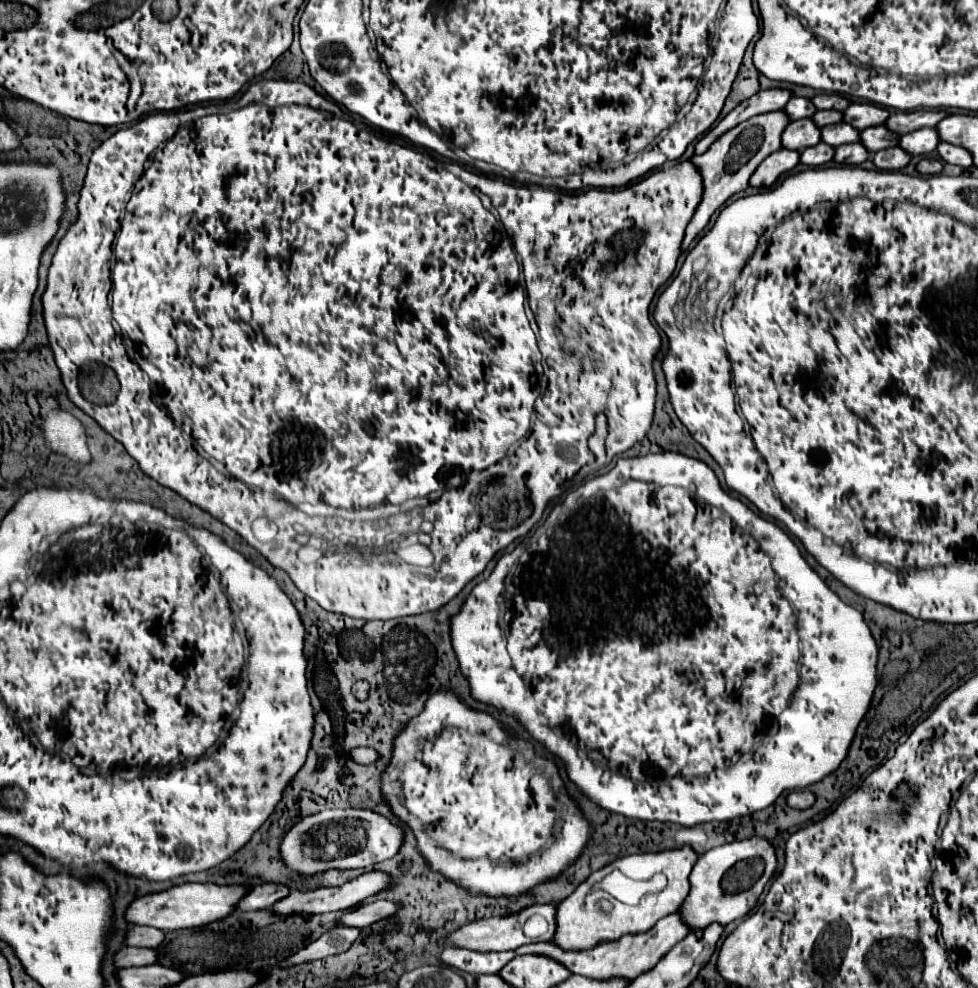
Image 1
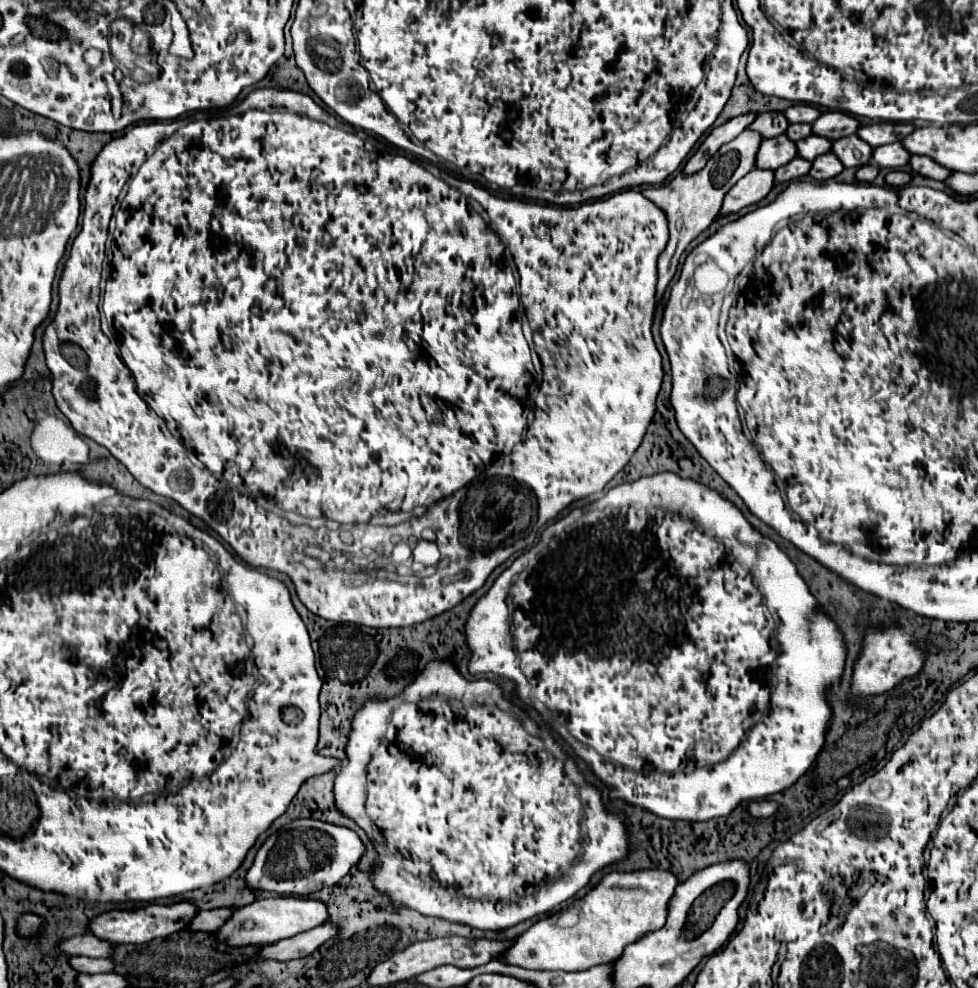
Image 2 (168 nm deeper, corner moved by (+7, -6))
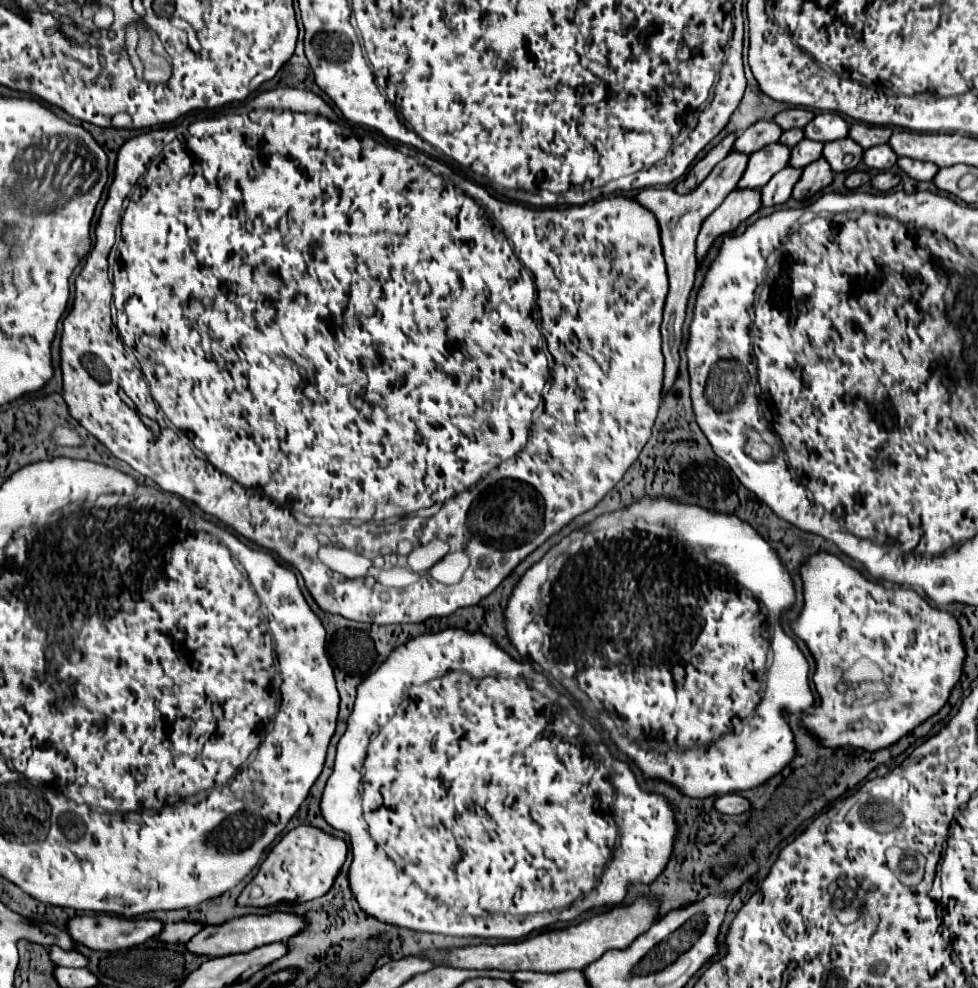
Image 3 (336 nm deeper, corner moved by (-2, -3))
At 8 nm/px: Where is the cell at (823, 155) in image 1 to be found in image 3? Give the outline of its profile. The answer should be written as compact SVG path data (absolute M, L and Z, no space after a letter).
M785 167L777 175L773 175L769 185L761 189L761 207L785 203L799 177L801 177L801 169L791 169L791 167Z

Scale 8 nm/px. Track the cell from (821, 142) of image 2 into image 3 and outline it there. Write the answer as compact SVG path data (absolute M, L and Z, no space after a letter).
M809 139L799 141L799 143L791 149L789 167L795 167L795 169L803 169L803 167L807 167L809 163L821 159L821 149L823 149L823 143L809 141Z

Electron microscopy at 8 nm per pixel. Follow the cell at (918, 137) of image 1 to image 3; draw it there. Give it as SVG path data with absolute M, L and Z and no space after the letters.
M877 145L863 151L863 163L871 169L887 171L897 163L897 155L889 149L889 145Z

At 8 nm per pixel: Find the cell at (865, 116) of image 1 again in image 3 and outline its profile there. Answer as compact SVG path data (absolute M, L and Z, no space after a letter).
M817 113L809 121L809 125L805 125L803 133L805 133L805 139L829 143L829 141L837 141L837 139L847 137L849 125L835 113Z

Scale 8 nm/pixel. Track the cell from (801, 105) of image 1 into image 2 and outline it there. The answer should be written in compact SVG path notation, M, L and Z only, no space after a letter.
M764 112L758 114L758 118L750 124L750 128L760 132L764 138L774 138L776 134L786 132L788 118L782 112Z

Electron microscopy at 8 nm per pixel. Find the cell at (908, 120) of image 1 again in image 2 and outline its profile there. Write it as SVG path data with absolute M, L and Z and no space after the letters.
M876 122L870 126L862 126L860 132L856 132L862 140L866 140L872 148L876 146L884 146L884 144L892 144L898 140L904 140L904 136L912 134L914 126L912 124L884 124L884 122Z

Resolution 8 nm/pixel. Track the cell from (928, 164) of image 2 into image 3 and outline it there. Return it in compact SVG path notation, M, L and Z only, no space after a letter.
M901 157L897 161L899 169L903 173L907 173L911 179L915 181L931 181L935 177L935 173L939 171L937 165L933 163L923 163L923 161L913 161L913 159L907 159L907 157Z

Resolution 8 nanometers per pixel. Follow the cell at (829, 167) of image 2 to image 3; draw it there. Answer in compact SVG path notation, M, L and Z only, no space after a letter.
M821 157L819 161L813 161L813 165L807 165L799 177L799 181L793 187L791 197L797 201L813 197L817 191L825 189L833 181L833 171L829 163Z

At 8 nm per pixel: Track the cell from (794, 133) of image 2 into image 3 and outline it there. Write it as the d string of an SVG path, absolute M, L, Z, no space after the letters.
M789 129L789 131L785 131L785 133L781 135L779 143L787 145L787 147L793 147L793 145L797 145L801 139L803 139L803 131L801 131L801 129Z

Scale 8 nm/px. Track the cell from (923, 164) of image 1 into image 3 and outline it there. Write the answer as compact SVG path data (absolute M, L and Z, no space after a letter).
M879 173L871 179L871 185L877 191L891 191L897 183L899 183L899 177L893 175L893 173Z

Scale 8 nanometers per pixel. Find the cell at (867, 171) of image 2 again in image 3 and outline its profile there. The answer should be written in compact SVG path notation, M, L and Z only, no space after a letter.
M853 171L853 173L849 173L847 175L847 179L845 179L845 187L849 189L849 191L853 191L853 189L857 189L859 185L863 185L863 183L867 183L871 177L867 175L867 173L861 173L861 171Z

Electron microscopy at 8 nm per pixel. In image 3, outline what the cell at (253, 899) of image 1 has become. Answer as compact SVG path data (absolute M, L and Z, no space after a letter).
M179 921L179 923L169 923L163 927L163 931L159 935L155 935L157 941L161 943L187 943L203 925L201 923L191 923L191 921Z

